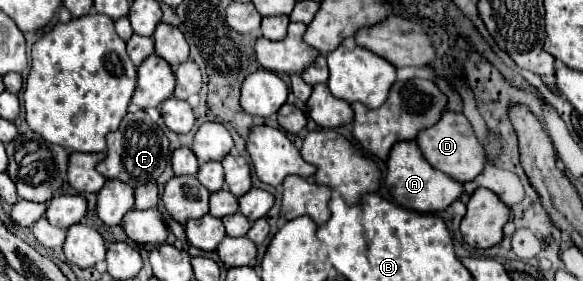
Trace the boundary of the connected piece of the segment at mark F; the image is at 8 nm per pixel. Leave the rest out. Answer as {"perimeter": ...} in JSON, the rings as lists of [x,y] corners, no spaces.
{"perimeter":[[[139,109],[135,113],[127,113],[119,129],[107,135],[107,157],[97,165],[97,171],[107,179],[125,181],[135,189],[149,181],[155,181],[169,165],[169,159],[171,149],[167,135],[157,123],[151,121],[151,117],[145,111]]]}

